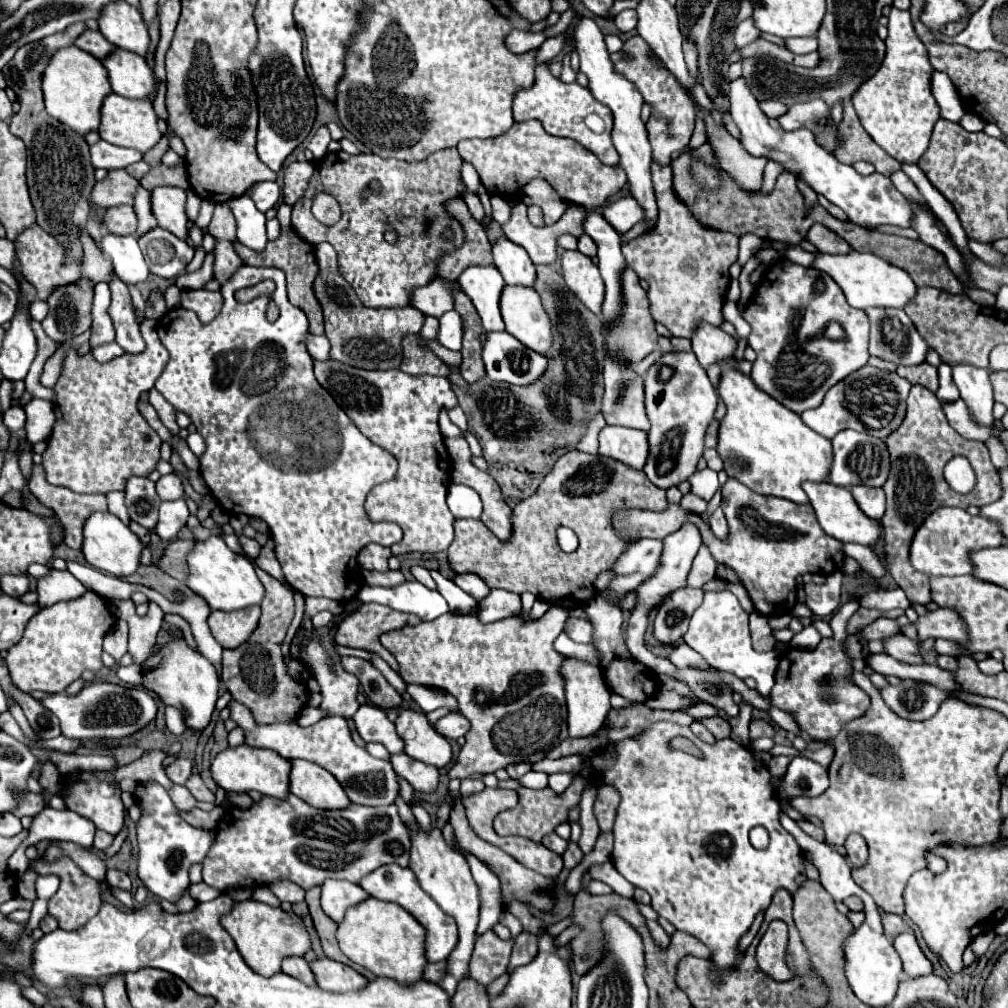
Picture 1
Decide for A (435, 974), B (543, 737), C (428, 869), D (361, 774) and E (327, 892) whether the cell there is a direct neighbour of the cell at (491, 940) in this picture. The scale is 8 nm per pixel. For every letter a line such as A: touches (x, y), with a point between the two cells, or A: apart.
A: apart
B: apart
C: touches (471, 956)
D: apart
E: apart

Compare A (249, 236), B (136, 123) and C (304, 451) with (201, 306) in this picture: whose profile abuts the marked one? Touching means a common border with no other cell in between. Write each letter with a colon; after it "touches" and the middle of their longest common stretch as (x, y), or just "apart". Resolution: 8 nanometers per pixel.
A: apart
B: apart
C: touches (196, 313)

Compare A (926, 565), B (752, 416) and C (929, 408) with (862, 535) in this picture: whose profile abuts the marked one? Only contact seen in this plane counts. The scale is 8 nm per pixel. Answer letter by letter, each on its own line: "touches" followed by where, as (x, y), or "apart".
A: apart
B: touches (804, 491)
C: touches (881, 528)

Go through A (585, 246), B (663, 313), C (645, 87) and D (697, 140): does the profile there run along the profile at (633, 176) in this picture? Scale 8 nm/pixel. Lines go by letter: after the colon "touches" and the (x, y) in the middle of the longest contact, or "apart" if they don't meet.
A: apart
B: touches (655, 198)
C: touches (630, 82)
D: apart

